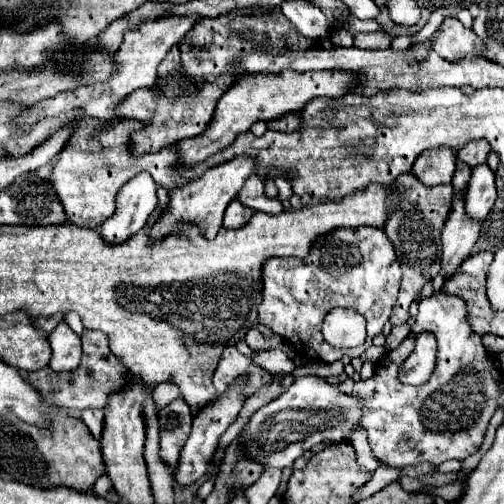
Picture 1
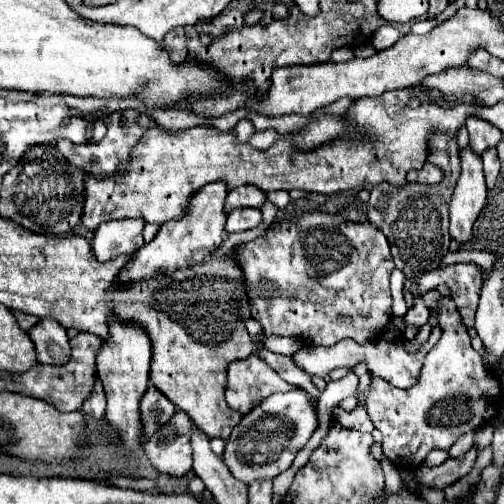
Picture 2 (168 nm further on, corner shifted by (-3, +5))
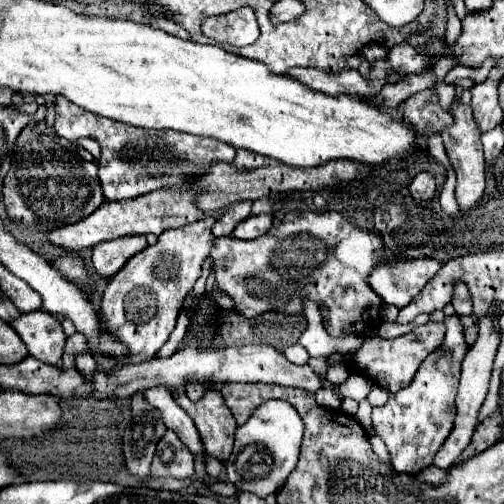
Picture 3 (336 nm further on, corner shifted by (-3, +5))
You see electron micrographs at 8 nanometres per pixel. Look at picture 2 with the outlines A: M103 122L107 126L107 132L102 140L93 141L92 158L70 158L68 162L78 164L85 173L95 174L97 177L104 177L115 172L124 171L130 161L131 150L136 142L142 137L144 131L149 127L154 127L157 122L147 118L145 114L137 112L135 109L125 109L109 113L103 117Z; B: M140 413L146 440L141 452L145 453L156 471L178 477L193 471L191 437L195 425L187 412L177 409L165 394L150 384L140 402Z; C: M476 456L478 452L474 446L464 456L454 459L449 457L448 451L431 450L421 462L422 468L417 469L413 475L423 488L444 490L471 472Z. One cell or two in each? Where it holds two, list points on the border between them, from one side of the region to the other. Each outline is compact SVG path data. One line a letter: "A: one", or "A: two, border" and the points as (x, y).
A: one
B: two, border (177, 409), (167, 421), (145, 439)
C: two, border (449, 457), (440, 465), (422, 468)

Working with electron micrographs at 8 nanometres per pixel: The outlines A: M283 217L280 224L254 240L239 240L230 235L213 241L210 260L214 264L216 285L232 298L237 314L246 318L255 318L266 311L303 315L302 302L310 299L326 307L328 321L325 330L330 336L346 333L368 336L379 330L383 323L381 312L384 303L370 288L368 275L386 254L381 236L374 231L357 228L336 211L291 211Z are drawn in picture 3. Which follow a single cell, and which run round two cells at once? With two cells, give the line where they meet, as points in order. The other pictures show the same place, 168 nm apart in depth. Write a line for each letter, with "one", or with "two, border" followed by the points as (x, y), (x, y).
A: one

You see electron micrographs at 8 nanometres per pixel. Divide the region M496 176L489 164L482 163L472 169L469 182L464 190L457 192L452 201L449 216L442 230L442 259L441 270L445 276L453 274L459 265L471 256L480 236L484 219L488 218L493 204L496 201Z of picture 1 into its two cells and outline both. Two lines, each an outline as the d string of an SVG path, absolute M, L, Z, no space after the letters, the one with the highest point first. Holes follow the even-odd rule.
M487 162L472 169L465 190L466 214L477 222L484 222L497 197L495 172Z
M457 192L449 216L442 230L441 270L445 276L453 274L459 265L471 256L480 236L482 222L466 214L465 192Z

